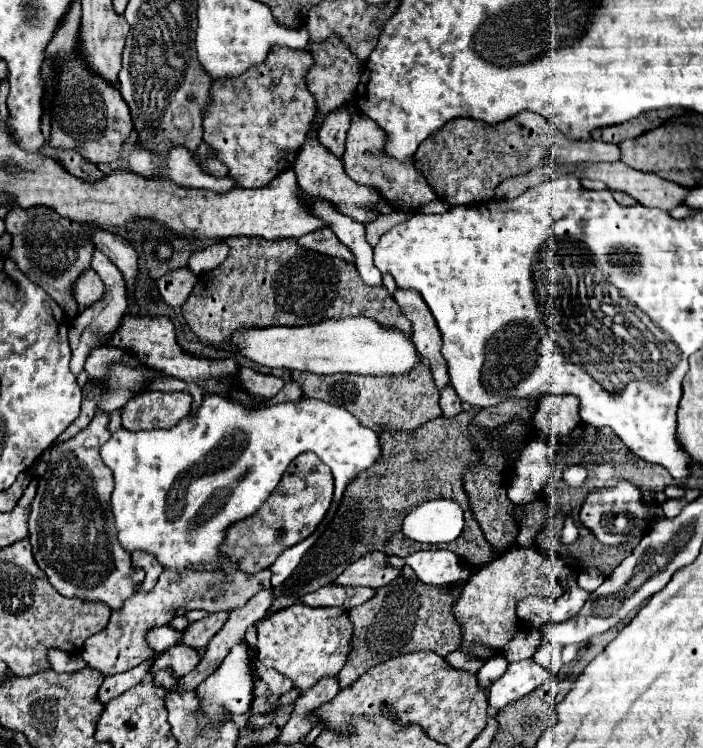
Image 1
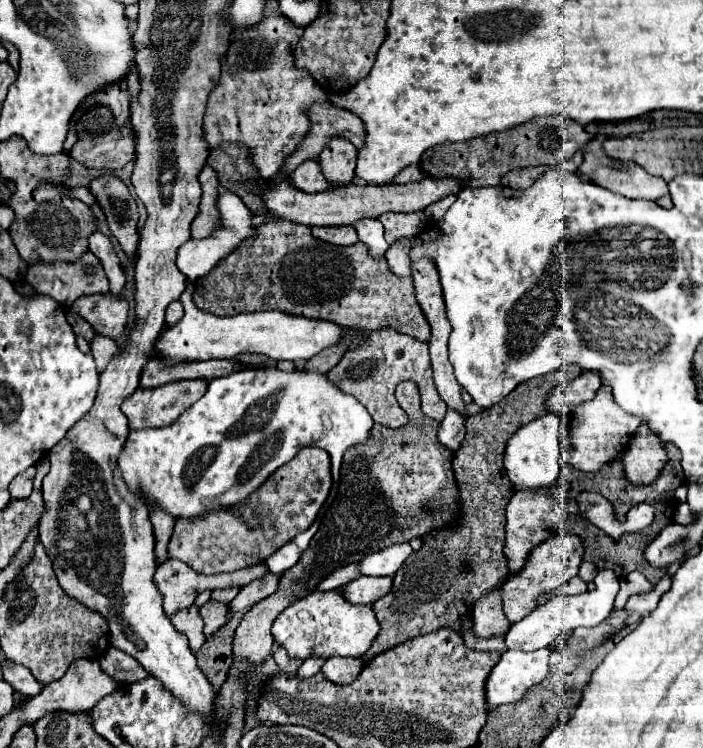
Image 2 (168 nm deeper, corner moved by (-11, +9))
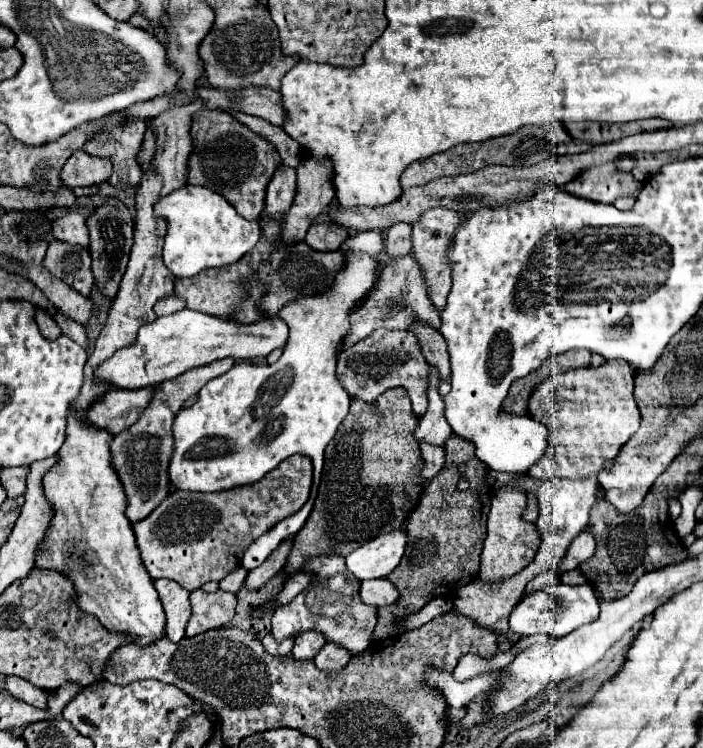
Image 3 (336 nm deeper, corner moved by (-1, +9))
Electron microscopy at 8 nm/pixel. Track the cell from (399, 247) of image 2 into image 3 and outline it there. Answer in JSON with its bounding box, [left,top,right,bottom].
[385,223,411,259]

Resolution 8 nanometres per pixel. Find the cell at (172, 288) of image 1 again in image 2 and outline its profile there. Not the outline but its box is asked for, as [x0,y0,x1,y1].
[167,301,183,325]

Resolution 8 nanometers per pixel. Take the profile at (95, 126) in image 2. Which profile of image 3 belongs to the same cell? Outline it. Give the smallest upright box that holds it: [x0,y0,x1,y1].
[61,151,113,187]

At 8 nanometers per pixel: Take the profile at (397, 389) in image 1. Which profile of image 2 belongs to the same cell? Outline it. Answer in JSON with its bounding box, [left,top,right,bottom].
[329,329,447,429]

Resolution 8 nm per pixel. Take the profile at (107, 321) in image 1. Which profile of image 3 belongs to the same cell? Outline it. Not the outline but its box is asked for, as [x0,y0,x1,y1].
[53,213,89,247]

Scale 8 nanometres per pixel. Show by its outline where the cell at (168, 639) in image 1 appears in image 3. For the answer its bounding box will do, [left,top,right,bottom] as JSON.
[187,589,237,637]

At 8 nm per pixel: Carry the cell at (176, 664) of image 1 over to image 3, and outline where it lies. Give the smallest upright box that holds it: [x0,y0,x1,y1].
[155,579,191,643]

